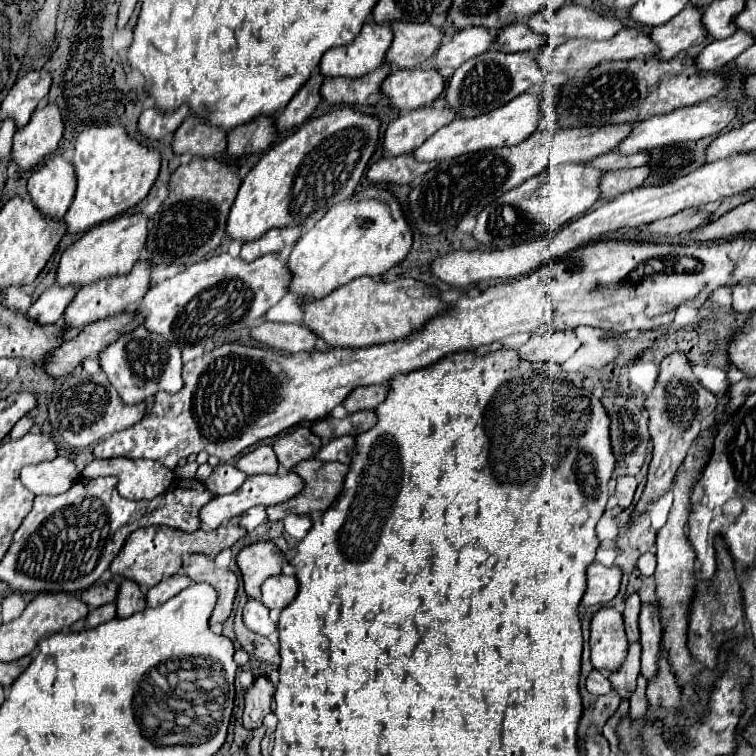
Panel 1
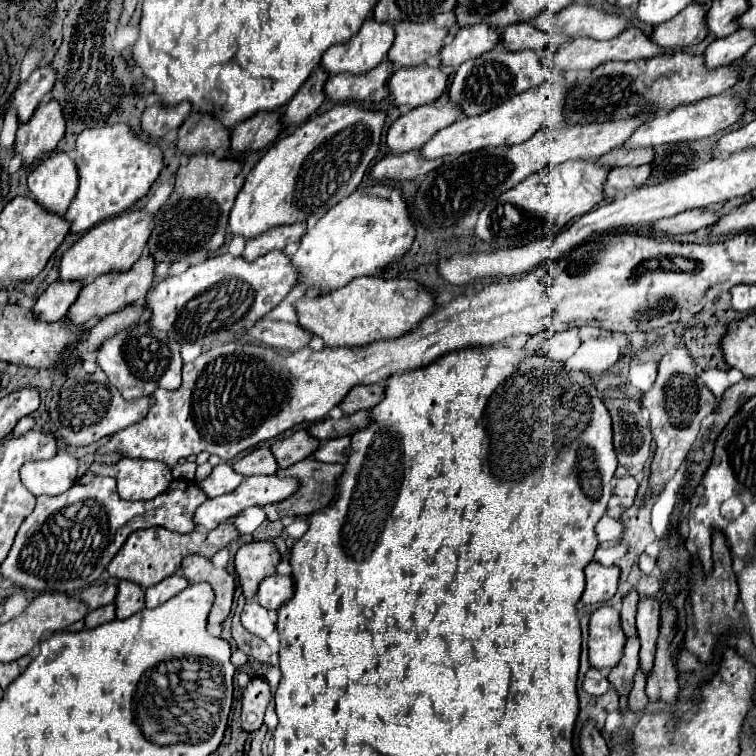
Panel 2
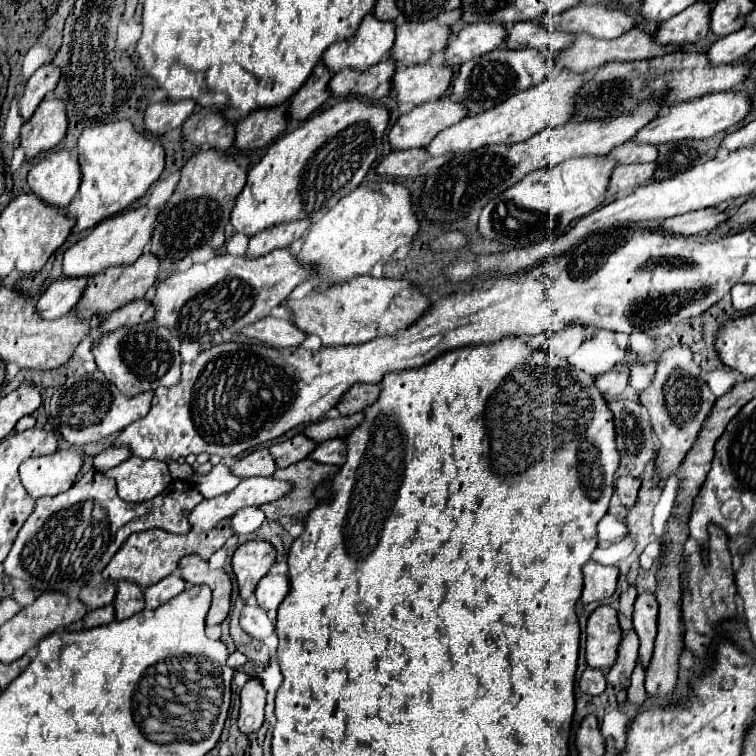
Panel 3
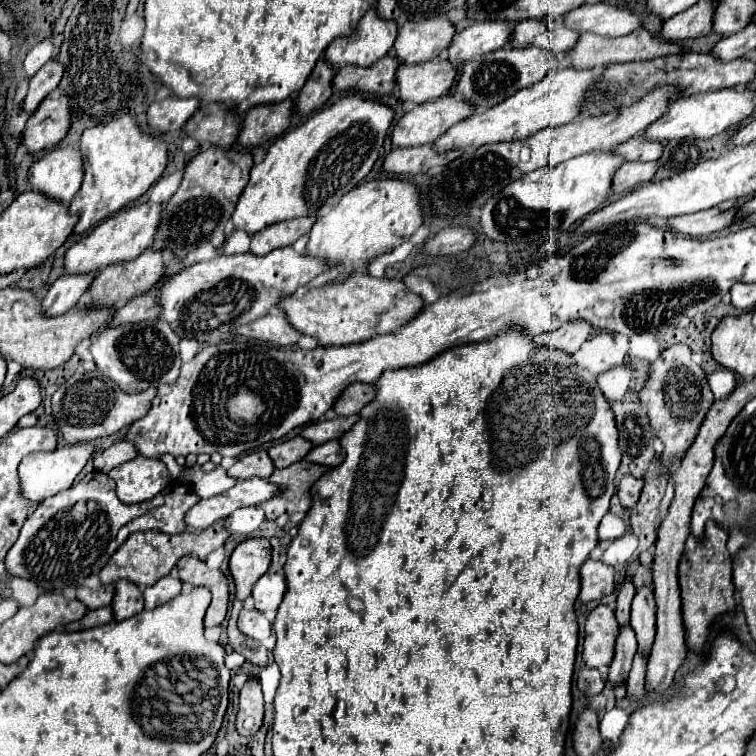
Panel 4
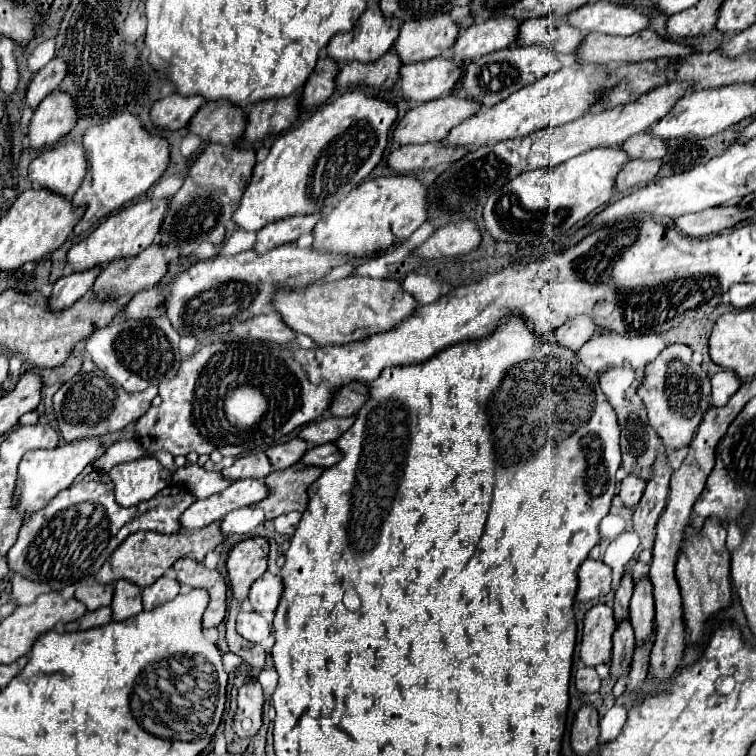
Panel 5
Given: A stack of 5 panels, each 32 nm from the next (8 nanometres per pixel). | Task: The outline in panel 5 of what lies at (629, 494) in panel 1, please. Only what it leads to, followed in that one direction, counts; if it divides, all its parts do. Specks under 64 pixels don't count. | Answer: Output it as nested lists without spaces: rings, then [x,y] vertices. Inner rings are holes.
[[[626,476],[622,482],[620,482],[620,492],[618,496],[622,498],[624,506],[628,508],[634,508],[640,498],[642,498],[642,492],[644,492],[644,486],[646,486],[646,480],[644,478],[638,478],[638,476]]]

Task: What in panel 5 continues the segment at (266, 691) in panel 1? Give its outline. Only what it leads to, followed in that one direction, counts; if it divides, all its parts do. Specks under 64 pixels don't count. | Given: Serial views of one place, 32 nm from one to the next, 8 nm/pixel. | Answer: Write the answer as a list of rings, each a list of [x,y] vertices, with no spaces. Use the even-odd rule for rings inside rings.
[[[248,678],[238,690],[238,710],[234,716],[234,732],[238,736],[254,736],[262,726],[262,688],[256,678]]]

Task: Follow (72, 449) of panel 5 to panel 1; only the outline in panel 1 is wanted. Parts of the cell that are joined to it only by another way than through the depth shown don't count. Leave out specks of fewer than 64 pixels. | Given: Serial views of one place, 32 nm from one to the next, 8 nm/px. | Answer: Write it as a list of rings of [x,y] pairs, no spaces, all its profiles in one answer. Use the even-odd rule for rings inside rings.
[[[58,456],[44,464],[26,466],[20,472],[20,480],[24,486],[28,486],[28,490],[34,494],[52,496],[66,492],[78,480],[78,476],[80,474],[68,456]]]

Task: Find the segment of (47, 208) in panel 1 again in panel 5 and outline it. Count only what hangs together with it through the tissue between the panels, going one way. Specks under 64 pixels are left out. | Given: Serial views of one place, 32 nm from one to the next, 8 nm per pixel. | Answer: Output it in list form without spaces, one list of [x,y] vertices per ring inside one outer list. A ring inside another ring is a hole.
[[[56,144],[44,150],[28,168],[28,176],[34,186],[46,188],[70,200],[84,178],[84,152],[80,144]]]

